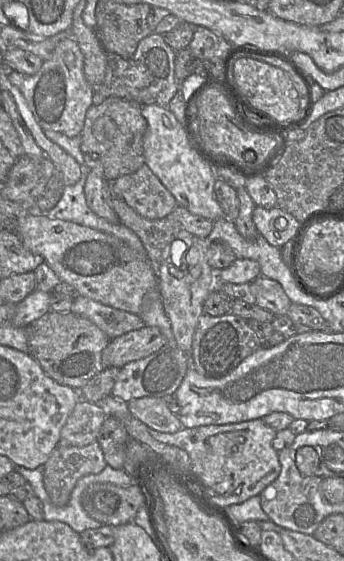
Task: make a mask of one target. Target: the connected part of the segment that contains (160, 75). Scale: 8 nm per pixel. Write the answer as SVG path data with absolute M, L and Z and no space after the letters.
M152 32L138 43L135 53L129 59L106 52L106 73L103 83L95 89L94 104L100 104L109 97L119 97L138 105L168 106L179 83L174 73L174 51L161 34Z

